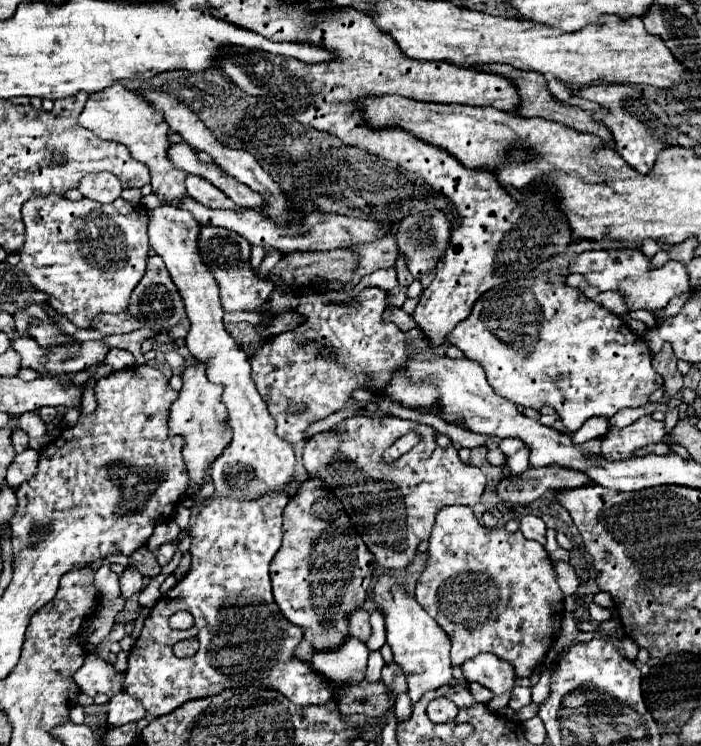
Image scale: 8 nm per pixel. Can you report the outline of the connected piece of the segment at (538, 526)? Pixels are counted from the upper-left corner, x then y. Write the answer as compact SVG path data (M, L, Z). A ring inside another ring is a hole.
M515 513L515 517L521 521L521 533L527 537L527 539L533 539L541 545L545 545L545 523L543 519L535 517L535 515L521 515L521 513Z

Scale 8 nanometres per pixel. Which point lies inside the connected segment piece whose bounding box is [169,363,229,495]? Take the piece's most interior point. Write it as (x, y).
(198, 415)

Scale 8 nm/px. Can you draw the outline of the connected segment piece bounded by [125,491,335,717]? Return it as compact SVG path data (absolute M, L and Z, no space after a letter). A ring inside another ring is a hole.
M267 493L265 497L257 497L253 501L241 499L211 499L211 503L203 505L191 525L191 571L185 581L179 581L169 591L169 601L161 599L151 609L151 615L145 619L143 635L135 641L129 653L129 667L125 673L125 691L135 695L147 715L161 717L175 711L179 705L217 695L225 689L243 689L243 687L261 687L273 689L285 695L291 703L305 707L305 705L325 705L333 701L333 687L331 681L323 675L317 675L311 663L305 663L295 657L295 649L303 639L303 629L297 627L297 643L293 643L295 625L289 623L271 593L271 579L269 579L269 563L273 555L281 547L281 513L289 503L289 493ZM177 611L189 611L195 617L195 625L187 631L171 631L169 617ZM195 637L201 643L197 655L189 659L177 659L173 655L173 645L177 641Z

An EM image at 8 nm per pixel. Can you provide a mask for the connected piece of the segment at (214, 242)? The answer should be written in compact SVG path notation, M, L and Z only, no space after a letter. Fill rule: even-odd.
M205 225L201 227L199 233L199 247L203 253L205 263L209 265L211 273L215 275L219 289L221 289L221 305L225 311L261 311L263 319L261 325L269 325L273 321L273 315L269 313L269 299L271 299L271 291L275 289L275 285L267 279L259 279L249 263L249 255L251 255L251 245L245 237L223 229L223 227L213 227L213 225Z

